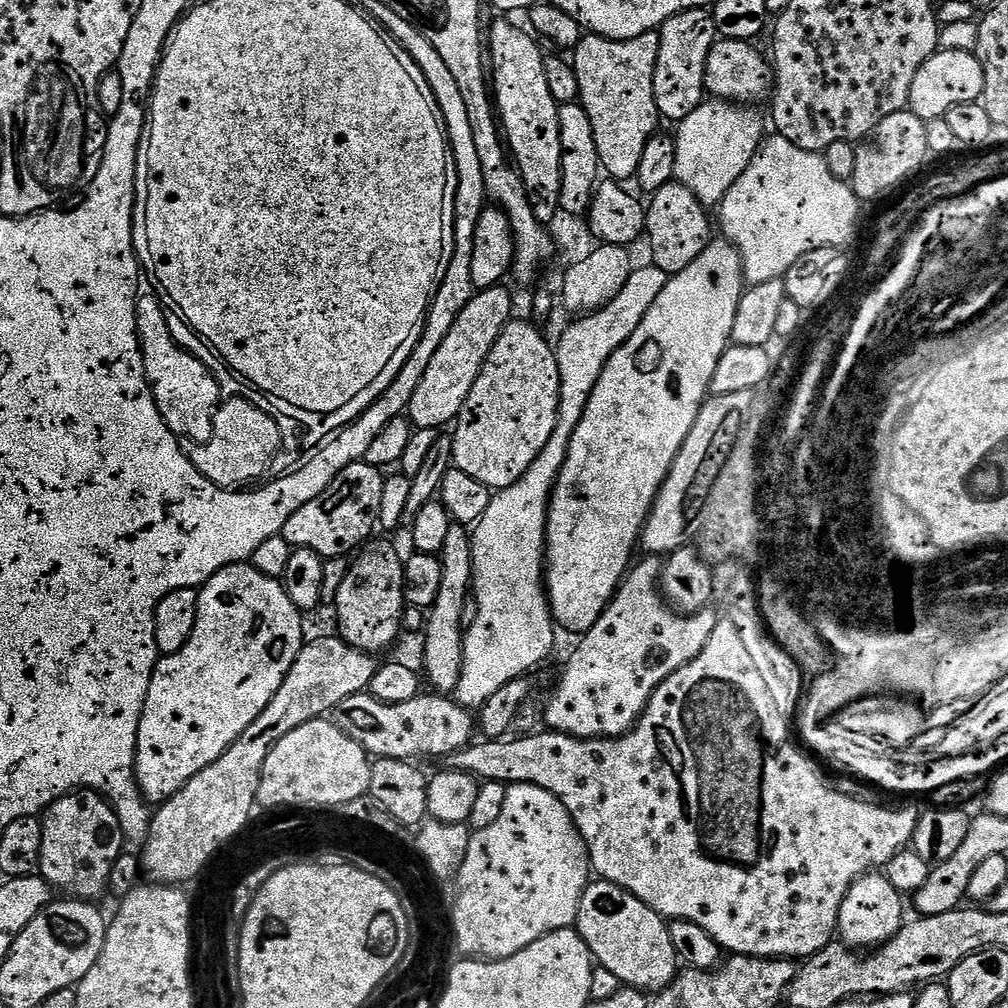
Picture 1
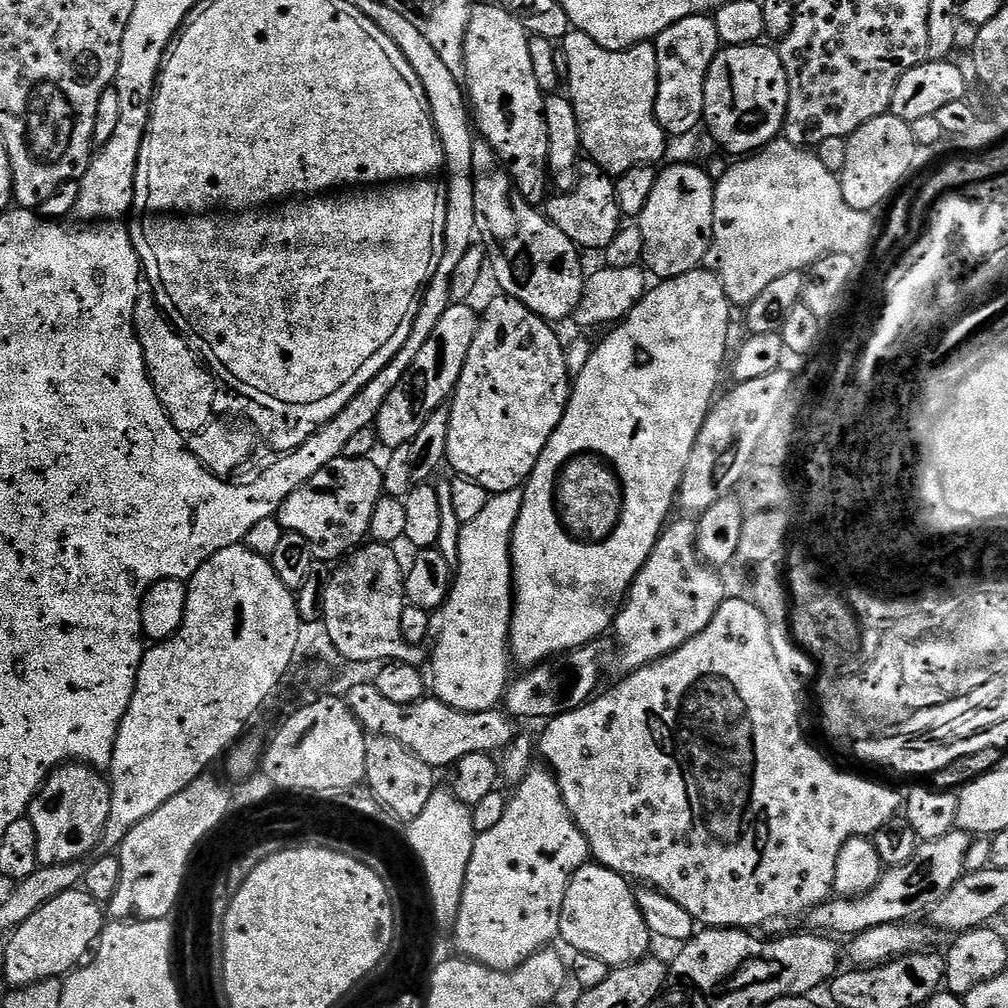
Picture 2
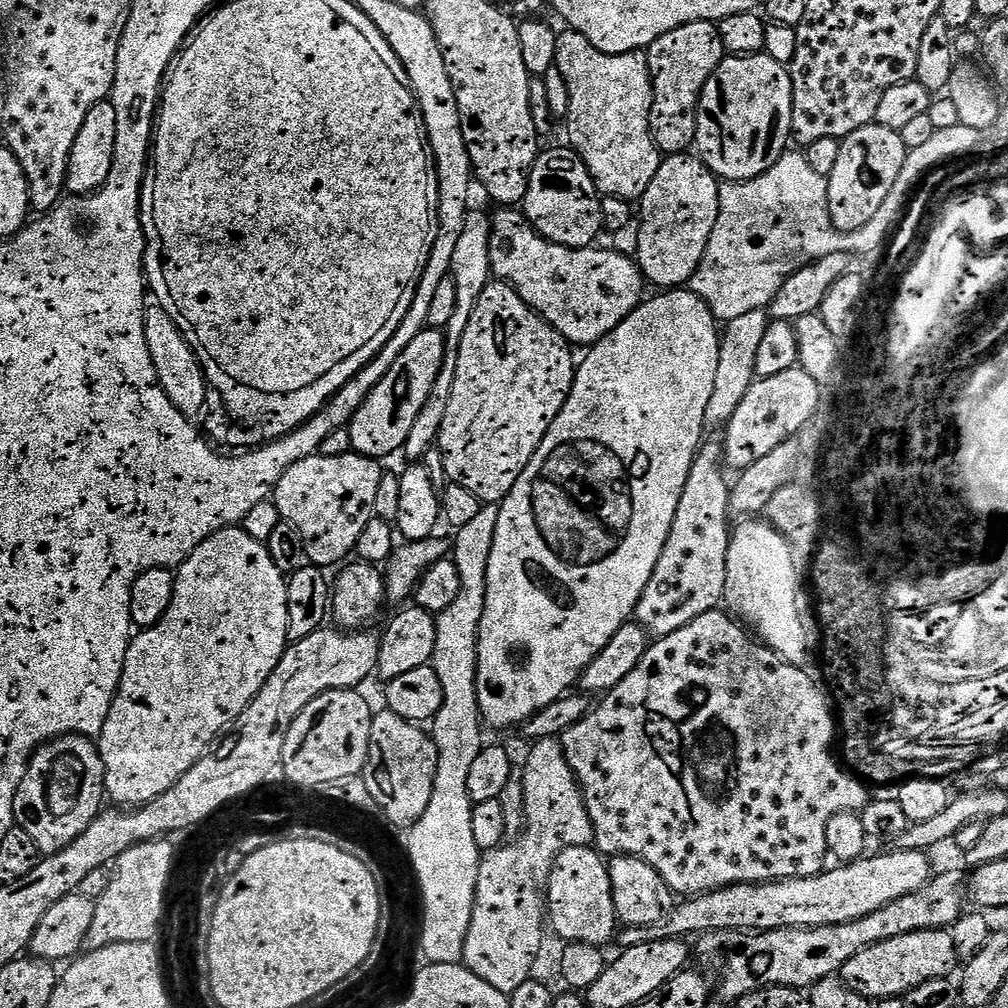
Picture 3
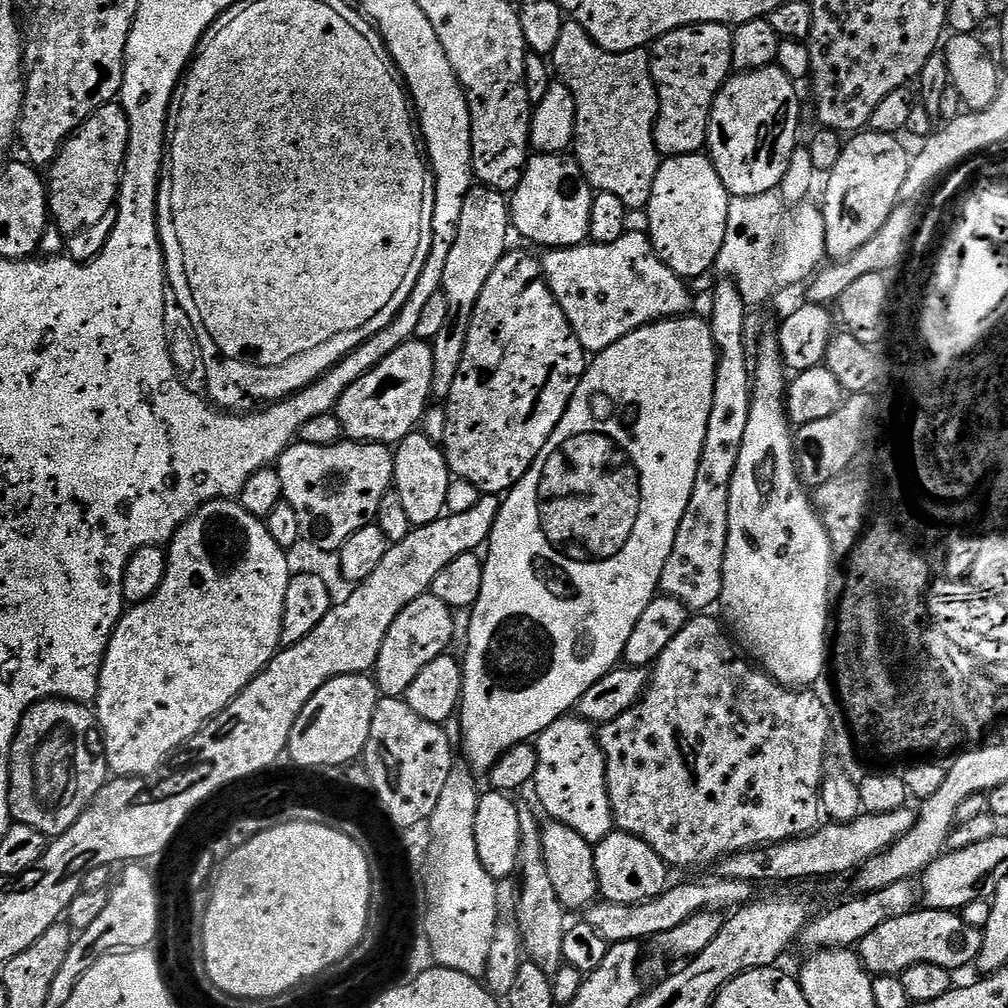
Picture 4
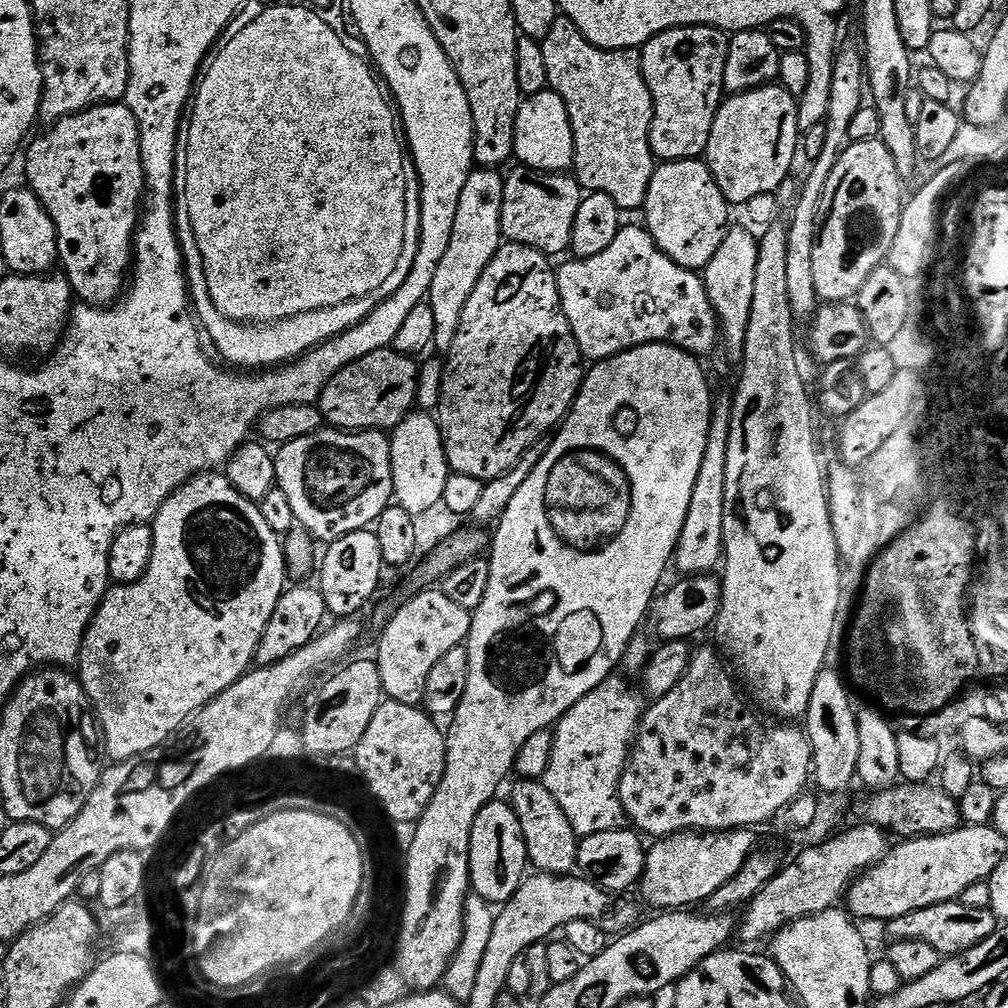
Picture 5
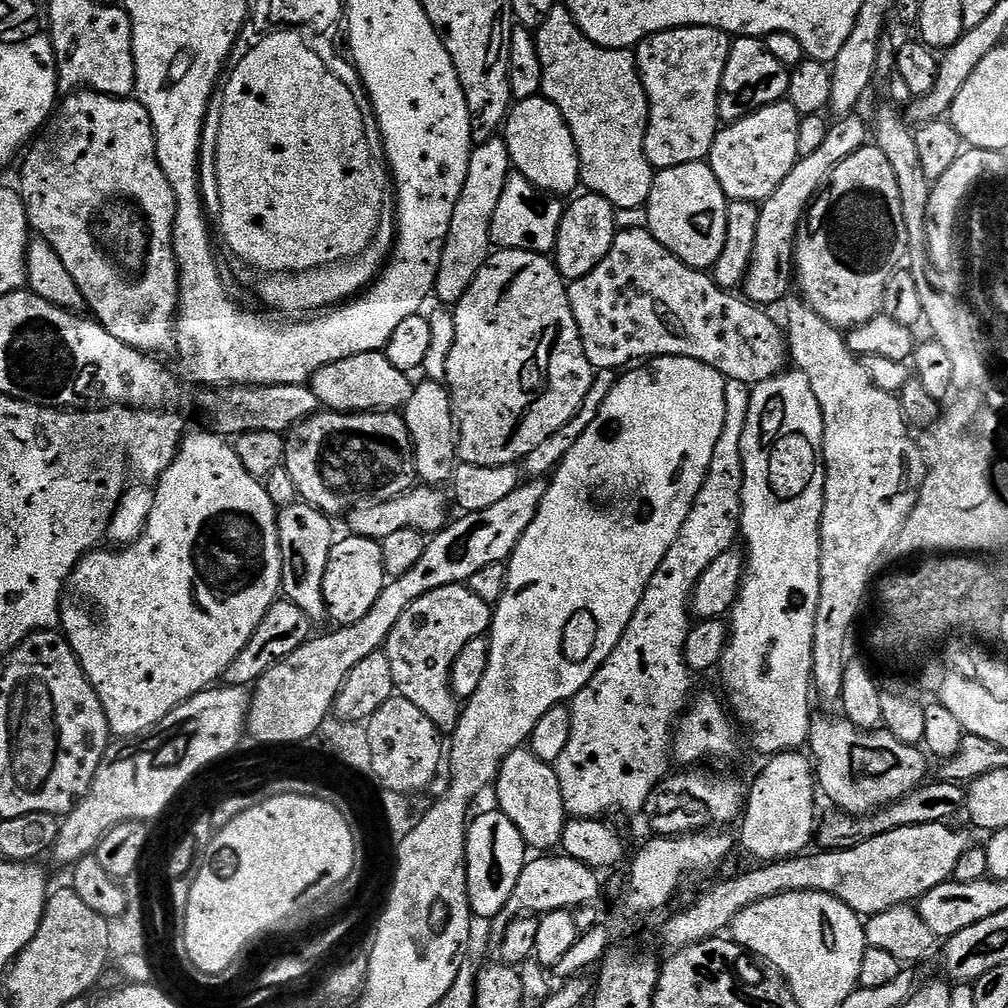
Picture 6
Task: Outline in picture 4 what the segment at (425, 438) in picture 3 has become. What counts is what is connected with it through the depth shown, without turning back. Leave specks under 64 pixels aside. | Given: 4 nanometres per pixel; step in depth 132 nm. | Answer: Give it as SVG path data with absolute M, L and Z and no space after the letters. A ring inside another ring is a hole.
M473 186L466 194L466 202L462 202L462 219L458 222L458 238L454 238L454 246L450 246L450 254L446 257L446 270L442 270L442 291L446 298L446 322L442 330L438 330L438 334L430 341L434 354L432 394L437 401L447 401L450 386L454 386L454 378L462 366L462 354L466 350L466 338L470 334L470 322L478 306L478 298L486 282L490 282L490 274L494 274L494 266L498 266L504 253L509 251L508 232L510 236L509 197L494 188Z

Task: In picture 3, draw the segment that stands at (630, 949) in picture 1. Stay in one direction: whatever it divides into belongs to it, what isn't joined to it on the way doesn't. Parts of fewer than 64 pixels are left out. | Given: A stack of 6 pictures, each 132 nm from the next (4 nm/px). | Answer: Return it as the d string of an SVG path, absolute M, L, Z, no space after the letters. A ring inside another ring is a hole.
M570 846L556 859L548 879L546 916L550 928L564 942L590 942L608 946L618 936L614 894L610 886L608 860L595 847Z

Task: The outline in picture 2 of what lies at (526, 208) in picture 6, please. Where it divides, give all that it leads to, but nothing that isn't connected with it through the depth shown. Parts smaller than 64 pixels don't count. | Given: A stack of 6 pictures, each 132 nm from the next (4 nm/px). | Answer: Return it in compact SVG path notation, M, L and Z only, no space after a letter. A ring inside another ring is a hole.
M585 163L579 169L576 185L568 192L552 194L546 200L548 221L570 242L574 242L581 250L605 250L614 242L614 238L622 229L620 207L616 201L616 181L596 164Z

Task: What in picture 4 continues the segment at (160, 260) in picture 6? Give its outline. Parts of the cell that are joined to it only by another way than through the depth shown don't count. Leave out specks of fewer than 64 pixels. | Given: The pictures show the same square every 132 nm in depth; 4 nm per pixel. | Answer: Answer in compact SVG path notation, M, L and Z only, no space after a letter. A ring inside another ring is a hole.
M113 102L93 112L61 146L46 172L48 211L61 232L80 232L113 211L120 194L120 177L129 138L126 114L119 103Z

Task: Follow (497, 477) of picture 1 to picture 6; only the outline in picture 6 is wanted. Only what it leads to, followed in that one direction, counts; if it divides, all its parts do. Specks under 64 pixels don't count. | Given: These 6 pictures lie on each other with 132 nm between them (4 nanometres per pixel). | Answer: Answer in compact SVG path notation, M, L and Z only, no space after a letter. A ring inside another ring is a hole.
M501 248L493 251L478 270L470 290L455 304L452 317L454 346L446 362L444 380L458 433L459 459L474 466L523 461L530 450L538 450L550 434L562 430L576 416L594 379L570 306L568 284L545 253Z

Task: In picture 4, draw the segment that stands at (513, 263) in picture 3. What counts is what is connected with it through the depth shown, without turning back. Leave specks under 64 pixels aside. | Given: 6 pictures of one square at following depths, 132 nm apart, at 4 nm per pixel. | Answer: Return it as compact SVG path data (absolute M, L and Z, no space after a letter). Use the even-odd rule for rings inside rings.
M625 232L618 242L585 242L576 248L548 250L543 255L544 279L585 353L606 350L642 326L683 316L691 309L687 283L661 262L645 233Z

